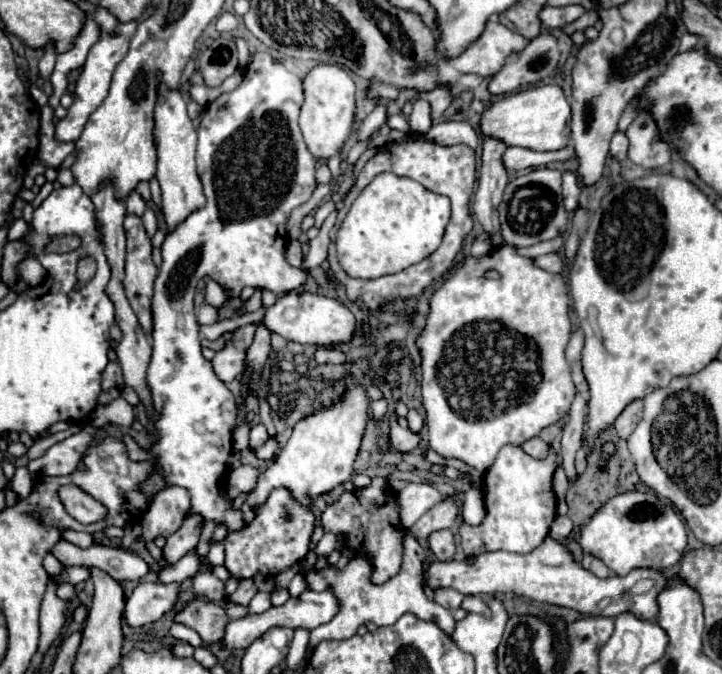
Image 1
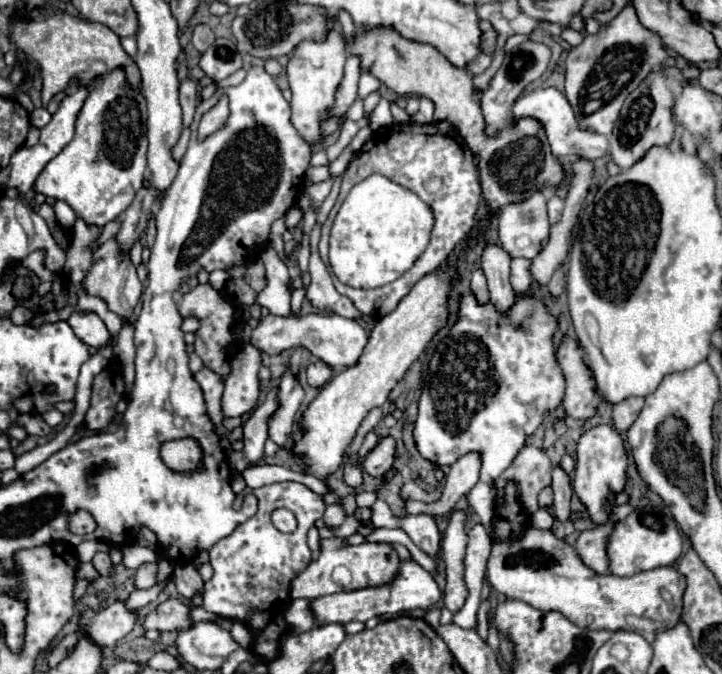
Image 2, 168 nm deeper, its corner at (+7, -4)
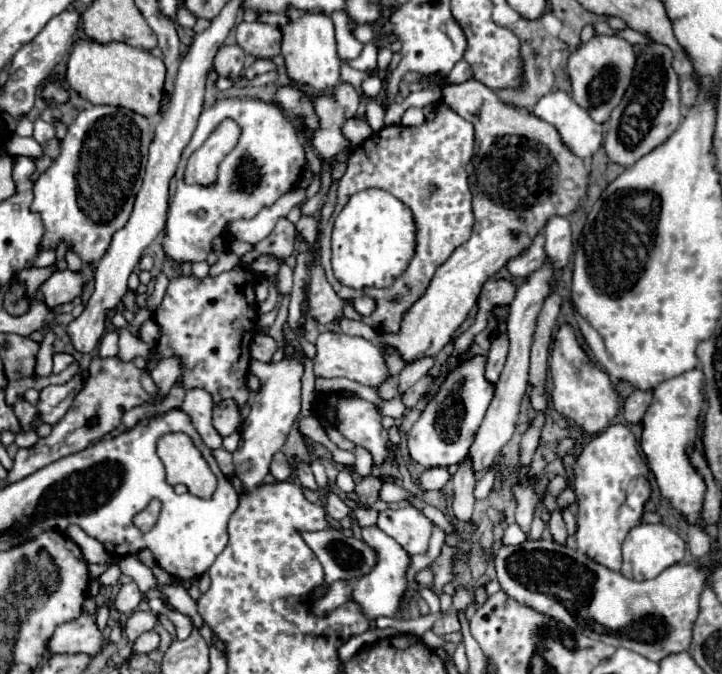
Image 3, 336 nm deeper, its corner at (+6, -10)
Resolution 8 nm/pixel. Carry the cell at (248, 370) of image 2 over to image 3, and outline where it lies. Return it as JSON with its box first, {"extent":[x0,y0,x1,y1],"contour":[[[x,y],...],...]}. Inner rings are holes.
{"extent":[213,400,241,436],"contour":[[[223,400],[213,410],[213,422],[221,436],[229,436],[241,426],[241,408],[235,400]]]}

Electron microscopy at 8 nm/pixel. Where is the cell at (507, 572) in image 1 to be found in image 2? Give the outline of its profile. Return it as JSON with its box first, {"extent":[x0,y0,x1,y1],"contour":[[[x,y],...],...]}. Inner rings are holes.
{"extent":[486,528,686,644],"contour":[[[530,528],[522,536],[510,542],[494,542],[486,578],[492,588],[502,592],[506,598],[522,600],[542,612],[560,612],[572,624],[590,630],[632,630],[630,618],[656,622],[654,630],[636,630],[650,644],[660,630],[674,628],[682,618],[682,592],[686,590],[684,576],[676,566],[662,566],[640,572],[630,578],[614,574],[596,574],[582,564],[580,556],[564,540],[556,538],[552,530]],[[528,556],[528,562],[522,558]]]}

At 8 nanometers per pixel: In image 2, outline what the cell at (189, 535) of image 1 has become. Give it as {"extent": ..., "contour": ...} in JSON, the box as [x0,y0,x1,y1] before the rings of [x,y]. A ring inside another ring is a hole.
{"extent":[134,564,158,590],"contour":[[[142,564],[136,570],[136,576],[134,576],[134,588],[136,590],[152,588],[156,584],[156,572],[158,572],[158,566],[156,564]]]}

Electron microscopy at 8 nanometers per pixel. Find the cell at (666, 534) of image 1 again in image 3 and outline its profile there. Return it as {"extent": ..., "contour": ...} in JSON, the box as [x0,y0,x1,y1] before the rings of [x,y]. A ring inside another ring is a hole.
{"extent":[621,524,685,580],"contour":[[[639,524],[629,530],[623,542],[623,568],[621,574],[631,580],[649,580],[659,576],[665,568],[681,562],[685,556],[683,538],[665,524]]]}

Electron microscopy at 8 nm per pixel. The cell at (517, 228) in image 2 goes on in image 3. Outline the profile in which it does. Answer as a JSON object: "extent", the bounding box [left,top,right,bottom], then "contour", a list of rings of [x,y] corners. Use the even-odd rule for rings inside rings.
{"extent":[507,234,547,278],"contour":[[[537,234],[531,240],[531,244],[519,256],[515,256],[515,258],[511,258],[507,262],[507,270],[515,278],[525,278],[531,272],[539,270],[545,260],[547,260],[547,254],[545,254],[545,236]]]}

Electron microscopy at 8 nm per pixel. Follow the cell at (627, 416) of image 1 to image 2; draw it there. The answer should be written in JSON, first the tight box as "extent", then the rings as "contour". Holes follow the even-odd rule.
{"extent":[612,396,644,430],"contour":[[[636,396],[618,402],[614,406],[614,414],[612,414],[614,416],[614,426],[618,430],[628,430],[632,426],[632,422],[638,418],[642,406],[644,406],[644,398],[636,398]]]}

